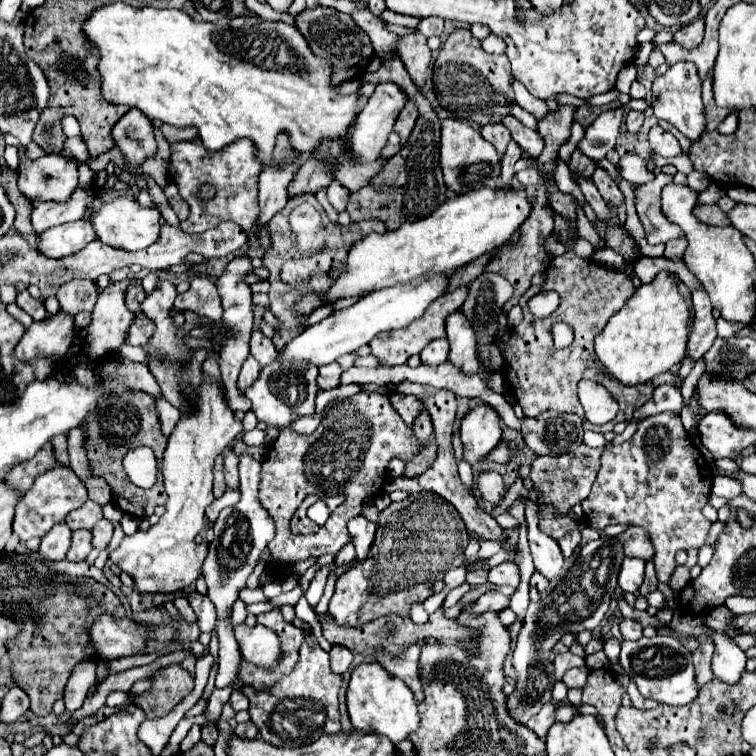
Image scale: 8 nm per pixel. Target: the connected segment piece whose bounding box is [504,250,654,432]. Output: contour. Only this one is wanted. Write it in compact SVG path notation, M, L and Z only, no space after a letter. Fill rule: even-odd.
M566 250L562 256L552 258L548 270L546 270L546 280L540 286L528 288L528 292L520 298L520 306L524 310L524 320L520 326L512 330L508 348L504 352L504 362L506 362L506 380L514 390L514 396L518 404L524 410L524 416L538 416L542 410L556 410L556 412L574 412L580 418L582 416L582 404L578 402L576 396L576 384L582 378L594 380L614 396L614 400L620 404L620 412L614 420L610 420L604 426L596 426L584 418L584 430L594 430L594 432L608 432L612 430L614 424L618 422L628 422L632 414L652 396L652 386L642 384L642 386L620 386L620 382L612 380L606 372L600 372L600 364L594 354L594 336L606 326L608 318L616 314L628 298L634 294L632 280L618 270L608 270L602 264L594 260L580 258L574 254L574 250ZM542 290L554 290L560 294L560 306L556 312L552 312L546 318L536 318L528 312L526 300ZM554 322L566 322L574 328L574 342L564 348L556 350L552 344L552 334L550 326Z

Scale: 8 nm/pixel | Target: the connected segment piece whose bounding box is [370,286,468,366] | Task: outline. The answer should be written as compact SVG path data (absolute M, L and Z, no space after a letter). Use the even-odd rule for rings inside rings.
M460 286L460 288L456 288L454 292L442 294L442 296L436 298L436 300L428 306L428 310L426 310L418 320L414 320L408 328L390 332L390 334L386 334L384 338L382 338L382 334L376 336L376 338L370 342L372 354L374 354L374 356L380 360L380 364L384 364L384 366L406 364L406 360L408 360L412 354L420 354L422 348L424 348L428 342L432 342L432 340L436 340L436 338L446 338L446 318L448 318L452 312L456 312L456 310L464 304L466 296L468 296L468 288L466 288L466 286Z

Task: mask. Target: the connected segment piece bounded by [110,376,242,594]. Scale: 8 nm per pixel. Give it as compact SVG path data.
M204 376L200 388L184 386L184 390L196 390L196 408L192 414L184 414L178 420L164 452L162 476L168 494L166 514L148 530L136 530L132 536L124 536L122 544L110 554L110 560L134 580L136 588L148 594L172 594L184 590L200 576L206 546L198 546L194 538L202 532L204 510L214 500L212 466L224 446L242 432L242 424L234 420L234 412L226 406L214 378Z

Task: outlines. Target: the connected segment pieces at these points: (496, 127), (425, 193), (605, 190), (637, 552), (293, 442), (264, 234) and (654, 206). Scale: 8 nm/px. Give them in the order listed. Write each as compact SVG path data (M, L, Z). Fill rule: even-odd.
M486 124L486 126L482 126L482 136L484 136L484 140L494 144L498 156L504 156L506 148L508 148L508 144L512 140L508 136L508 130L502 124Z
M386 58L382 68L378 72L366 72L364 82L382 84L382 82L394 82L404 88L402 92L410 102L416 104L418 108L418 120L416 126L408 138L408 142L394 154L392 158L386 160L384 168L372 176L370 184L360 192L354 192L348 202L348 214L352 222L368 220L368 218L378 218L386 224L386 228L398 228L404 220L418 220L424 216L430 216L442 202L446 202L446 186L442 180L442 170L438 164L438 150L440 150L440 118L432 110L430 102L420 94L420 90L412 84L406 68L400 64L400 60Z
M596 168L594 174L592 174L592 180L596 182L602 198L606 202L612 202L612 204L618 204L620 206L620 212L618 212L618 218L624 222L626 220L626 210L624 210L624 196L622 192L618 190L616 182L612 180L612 176L604 170L604 168Z
M628 526L622 534L616 536L616 540L622 544L626 556L650 560L654 556L654 548L646 536L646 532L638 526Z
M358 392L358 394L338 402L336 406L332 406L324 414L320 426L308 436L298 436L290 430L282 430L280 436L276 438L276 442L270 446L268 458L266 458L266 462L262 462L262 472L260 472L260 478L262 478L260 480L260 502L264 504L264 508L268 510L268 514L276 522L276 536L268 544L268 552L270 552L272 562L278 566L288 566L292 562L306 560L312 556L318 558L324 554L336 554L340 548L344 548L350 542L346 522L362 512L364 498L378 496L378 492L382 490L384 480L386 480L386 464L390 462L390 458L398 456L402 460L408 460L418 450L420 450L420 442L416 440L414 432L408 432L404 420L400 420L398 412L388 402L388 396L380 394L380 392ZM310 494L318 494L320 498L344 494L346 500L336 508L334 516L328 518L326 526L320 532L310 534L310 536L308 534L292 534L290 520L292 520L294 512L298 510L298 506L302 504L302 500Z
M200 138L194 140L184 140L184 142L174 142L170 146L170 166L168 166L168 176L170 180L178 186L180 196L188 202L190 206L190 218L180 224L184 232L196 234L196 232L206 232L220 222L236 222L244 232L248 234L248 248L262 248L268 250L272 246L272 236L268 230L268 224L260 224L260 208L258 208L258 174L262 170L262 162L258 160L258 150L252 140L236 140L228 144L226 148L212 152L204 148ZM200 186L212 186L216 190L214 198L210 200L200 200L198 192Z
M658 174L652 182L642 184L638 188L638 196L636 196L636 210L640 216L640 222L646 230L646 240L648 244L666 244L672 238L684 236L680 226L672 224L660 206L660 196L662 196L662 188L672 182L670 174Z

